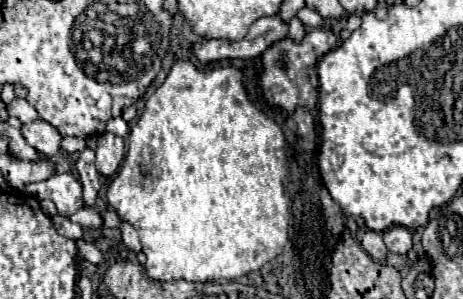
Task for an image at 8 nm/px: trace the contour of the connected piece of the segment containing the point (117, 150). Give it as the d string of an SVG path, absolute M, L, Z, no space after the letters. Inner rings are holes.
M114 133L98 135L98 149L96 149L96 169L104 177L110 177L118 171L124 159L124 141Z

